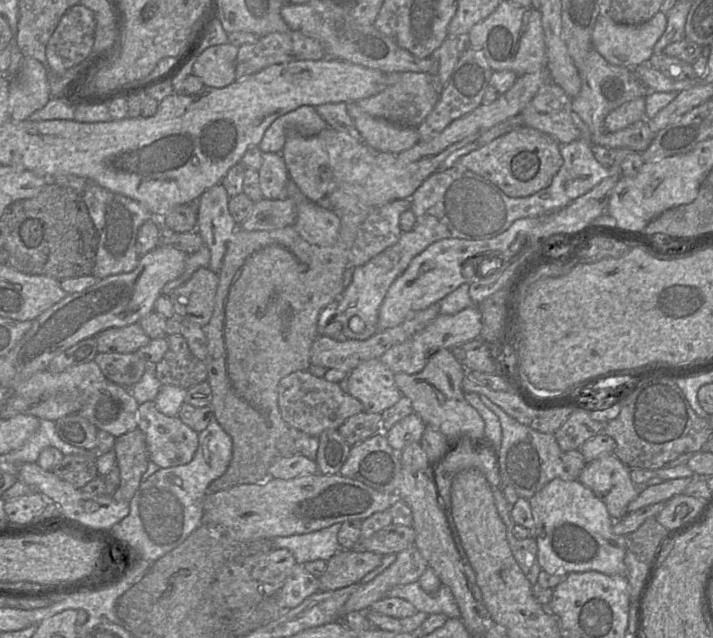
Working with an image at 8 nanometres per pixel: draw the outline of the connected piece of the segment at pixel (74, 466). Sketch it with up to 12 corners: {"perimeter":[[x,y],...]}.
{"perimeter":[[97,451],[66,455],[51,472],[76,489],[98,476]]}

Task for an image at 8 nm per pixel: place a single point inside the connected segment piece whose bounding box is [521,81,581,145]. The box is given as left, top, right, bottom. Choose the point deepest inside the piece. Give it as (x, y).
(549, 110)

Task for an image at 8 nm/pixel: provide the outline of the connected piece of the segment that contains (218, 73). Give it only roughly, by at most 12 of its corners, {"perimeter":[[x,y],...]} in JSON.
{"perimeter":[[214,45],[198,55],[192,75],[204,86],[235,81],[238,47]]}

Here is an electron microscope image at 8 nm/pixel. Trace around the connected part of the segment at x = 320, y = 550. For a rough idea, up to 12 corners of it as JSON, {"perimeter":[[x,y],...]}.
{"perimeter":[[341,523],[308,534],[276,537],[296,563],[327,562],[340,549]]}

